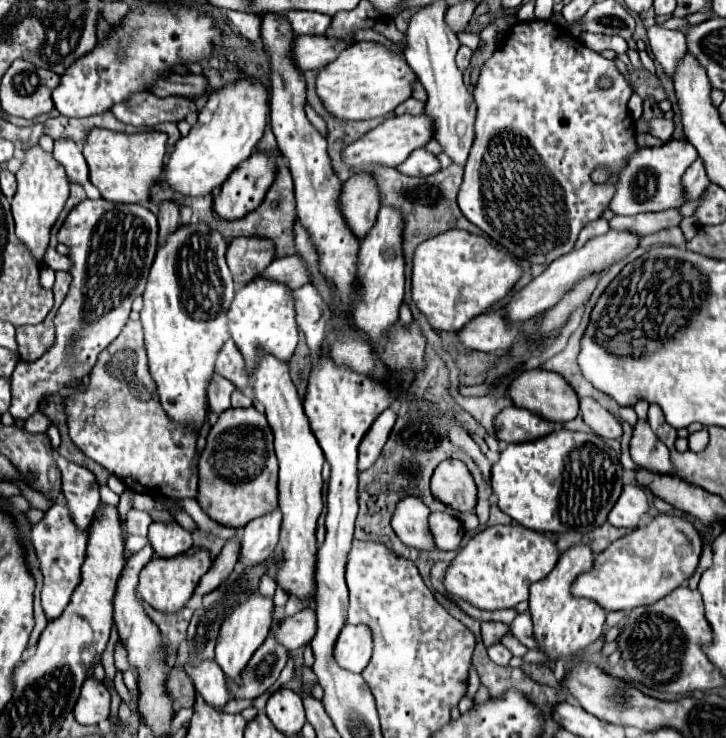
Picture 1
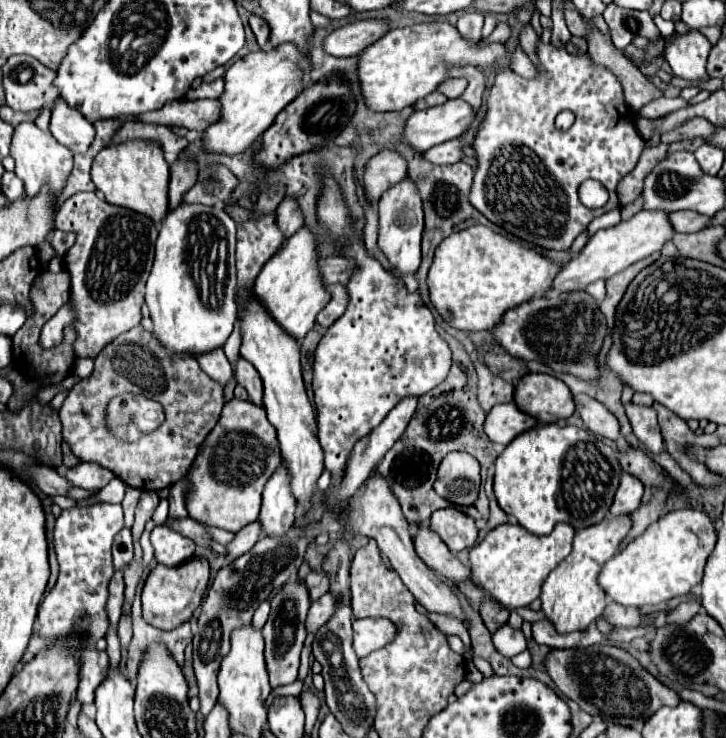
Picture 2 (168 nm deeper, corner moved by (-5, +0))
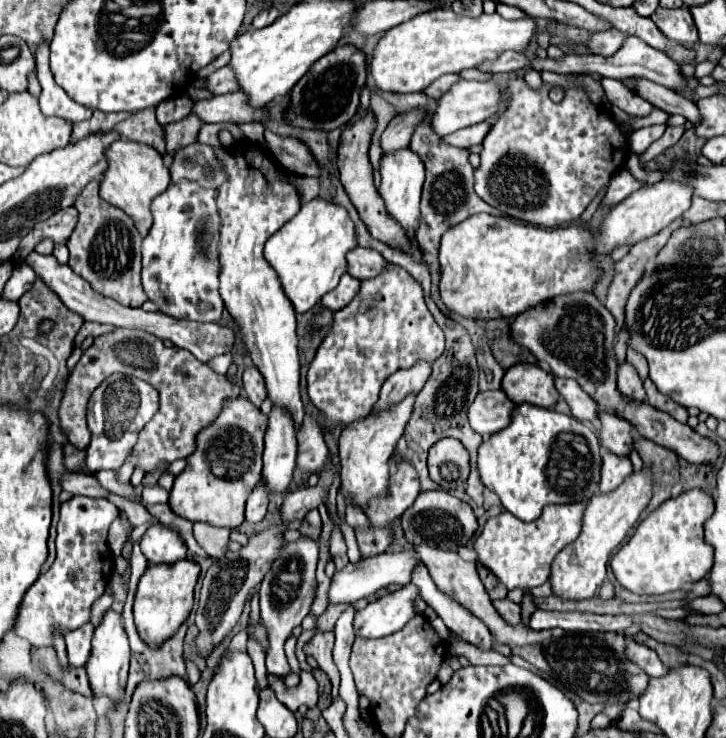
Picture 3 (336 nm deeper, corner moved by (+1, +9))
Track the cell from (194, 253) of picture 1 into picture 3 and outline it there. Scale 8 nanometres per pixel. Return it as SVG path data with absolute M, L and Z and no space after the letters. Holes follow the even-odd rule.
M182 179L178 183L170 183L164 193L160 193L152 201L152 217L154 223L150 233L142 241L142 285L150 301L154 301L162 313L176 319L192 319L192 321L220 321L224 301L218 293L218 233L220 233L220 215L216 209L216 199L212 191L200 187L196 181Z

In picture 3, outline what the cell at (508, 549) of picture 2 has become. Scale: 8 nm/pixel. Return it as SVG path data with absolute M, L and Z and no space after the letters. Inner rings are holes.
M586 503L546 505L542 517L532 523L524 523L512 513L504 511L488 519L480 537L476 539L474 549L478 553L478 561L488 567L496 577L500 577L500 581L508 589L532 589L536 585L542 585L550 577L550 565L554 557L580 535L584 509Z

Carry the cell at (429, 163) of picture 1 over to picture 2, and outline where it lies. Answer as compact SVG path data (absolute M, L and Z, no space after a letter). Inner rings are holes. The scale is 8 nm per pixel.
M462 138L458 140L448 140L444 144L438 144L434 148L430 148L426 154L422 154L430 164L434 166L450 166L454 162L458 162L462 158L462 146L466 146L466 142Z

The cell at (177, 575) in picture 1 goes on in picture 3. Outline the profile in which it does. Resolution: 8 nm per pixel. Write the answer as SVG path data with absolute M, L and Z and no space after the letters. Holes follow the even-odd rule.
M184 559L172 565L152 565L140 577L134 599L134 623L138 635L148 647L160 647L162 643L166 643L188 619L194 605L194 587L198 575L200 575L200 565L190 559Z

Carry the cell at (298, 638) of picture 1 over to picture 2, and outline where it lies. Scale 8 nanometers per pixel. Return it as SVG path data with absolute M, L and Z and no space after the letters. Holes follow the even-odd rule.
M326 592L320 600L312 602L310 606L310 614L306 616L306 632L308 634L316 634L316 630L328 622L328 618L332 616L332 612L336 610L338 600L334 594Z

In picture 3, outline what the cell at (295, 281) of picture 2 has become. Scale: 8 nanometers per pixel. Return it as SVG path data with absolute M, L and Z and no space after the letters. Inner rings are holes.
M316 197L304 203L302 209L268 239L264 257L278 273L296 313L306 313L324 293L338 285L338 279L346 273L346 253L356 247L356 231L348 211L342 205L332 205Z

